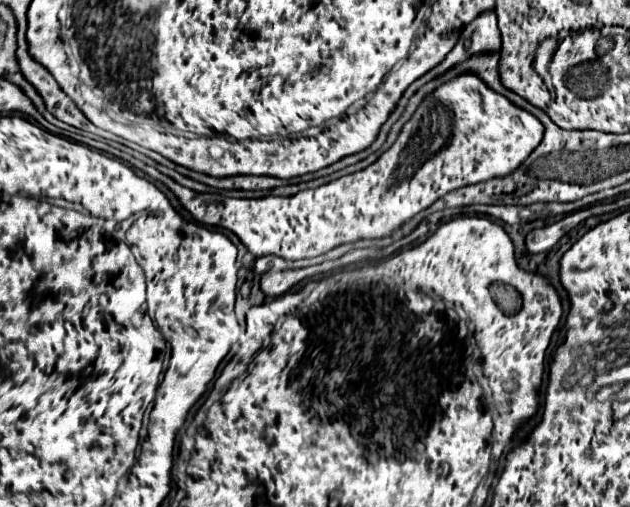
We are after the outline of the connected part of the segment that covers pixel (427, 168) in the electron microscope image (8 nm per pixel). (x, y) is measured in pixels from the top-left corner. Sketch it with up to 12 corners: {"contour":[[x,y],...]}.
{"contour":[[471,71],[373,165],[291,197],[195,193],[199,223],[295,261],[387,237],[519,169],[545,127]]}

